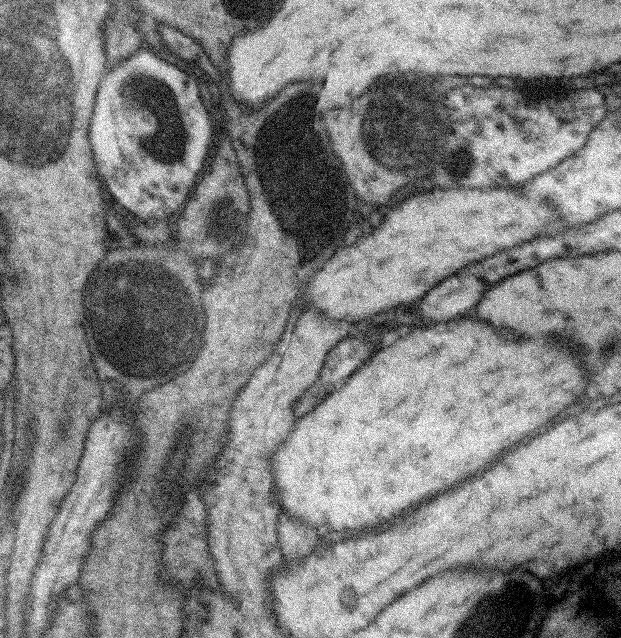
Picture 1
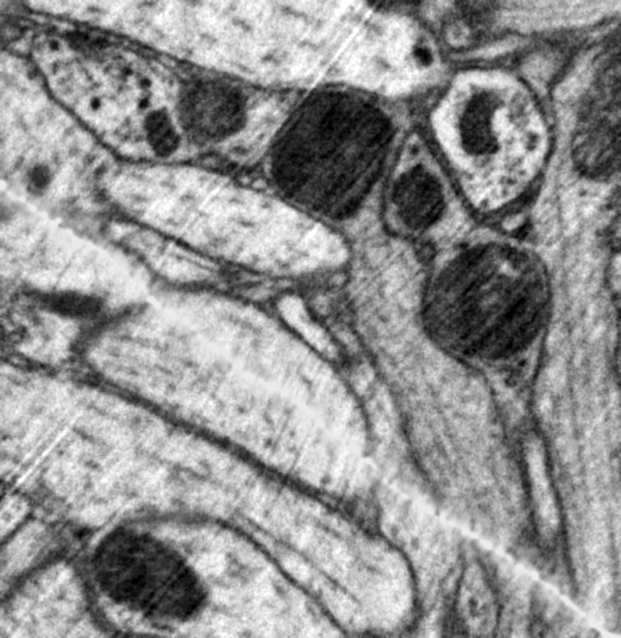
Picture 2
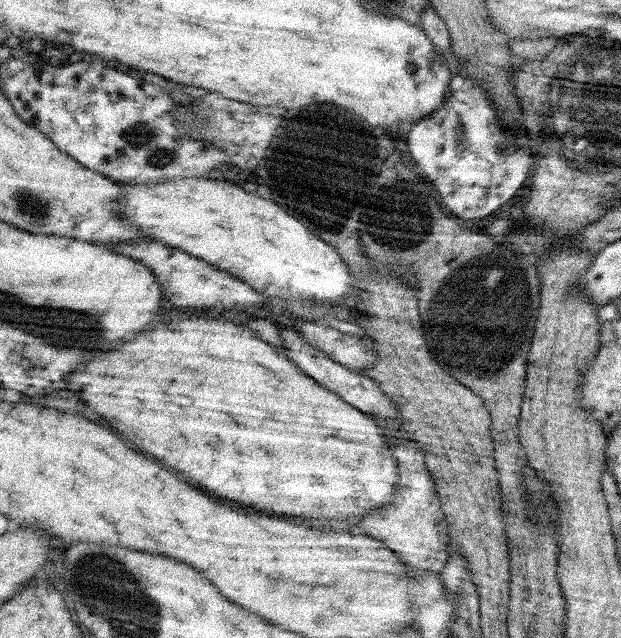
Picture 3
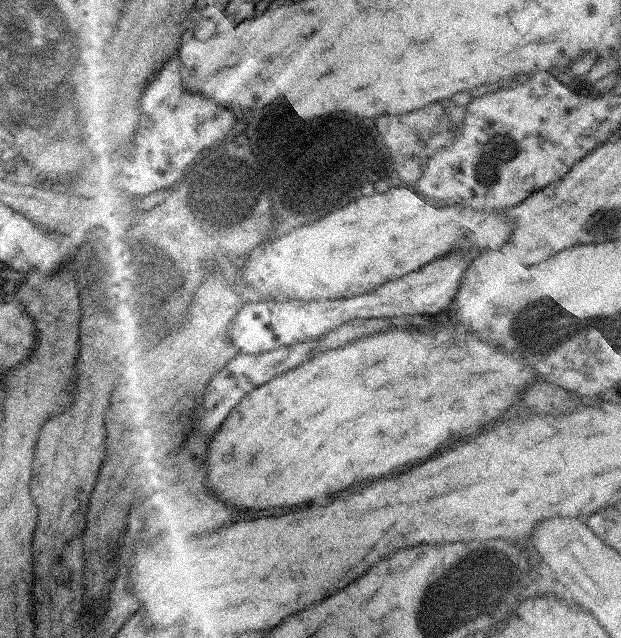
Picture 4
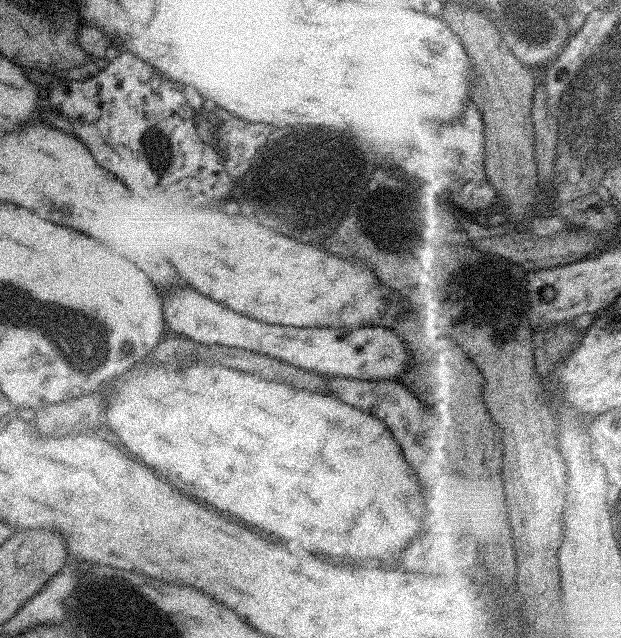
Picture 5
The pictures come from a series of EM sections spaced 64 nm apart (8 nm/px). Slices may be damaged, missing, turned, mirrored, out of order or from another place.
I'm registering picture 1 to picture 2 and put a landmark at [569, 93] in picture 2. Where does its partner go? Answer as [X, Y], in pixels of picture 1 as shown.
[81, 64]

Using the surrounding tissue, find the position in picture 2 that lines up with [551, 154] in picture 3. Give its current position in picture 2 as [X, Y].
[565, 154]

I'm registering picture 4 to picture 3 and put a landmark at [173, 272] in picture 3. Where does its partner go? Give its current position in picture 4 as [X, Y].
[454, 272]

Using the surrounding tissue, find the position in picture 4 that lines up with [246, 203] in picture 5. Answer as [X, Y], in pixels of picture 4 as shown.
[363, 180]

